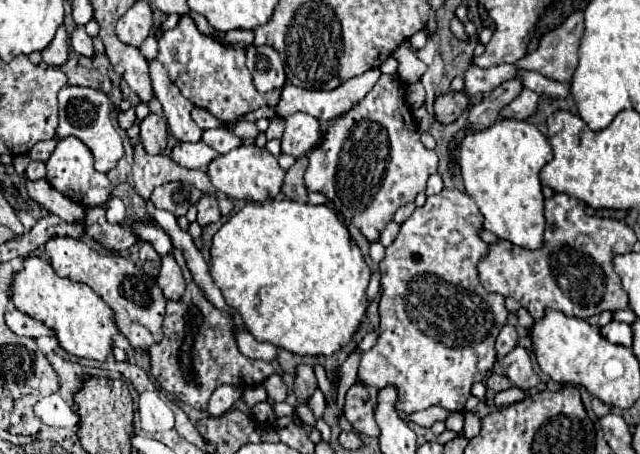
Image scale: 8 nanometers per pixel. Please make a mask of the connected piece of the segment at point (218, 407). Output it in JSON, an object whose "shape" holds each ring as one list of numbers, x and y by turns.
{"shape":[[223,384,219,386,213,394,211,394,211,400,207,404,207,414,209,416,221,416,225,414,239,398,241,398,243,390,239,386,233,386,233,384]]}

